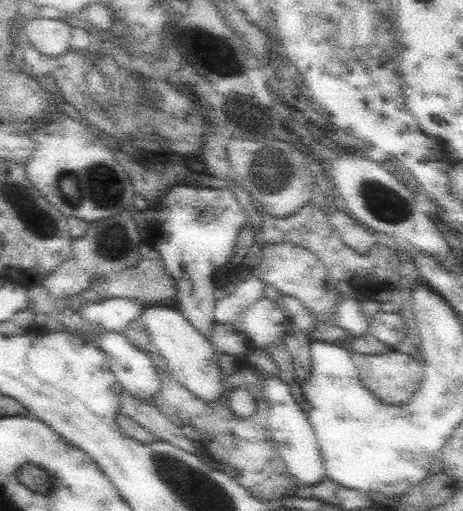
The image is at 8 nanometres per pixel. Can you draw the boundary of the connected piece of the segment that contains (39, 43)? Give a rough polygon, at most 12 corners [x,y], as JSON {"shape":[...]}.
{"shape":[[31,19],[27,39],[43,55],[69,49],[71,25],[61,19]]}

